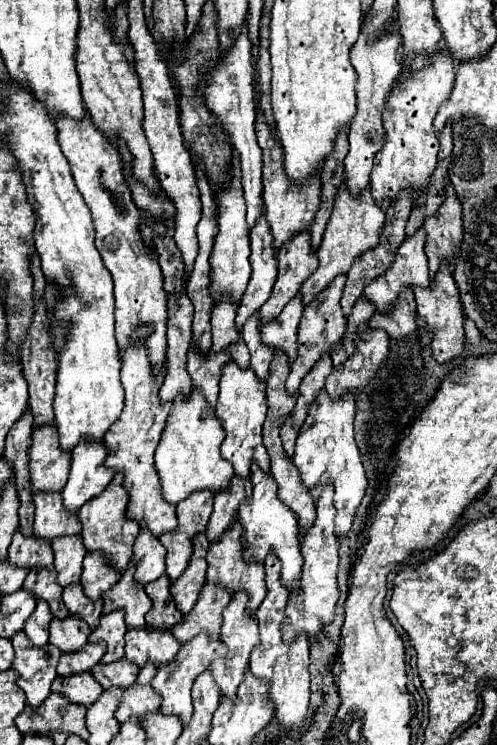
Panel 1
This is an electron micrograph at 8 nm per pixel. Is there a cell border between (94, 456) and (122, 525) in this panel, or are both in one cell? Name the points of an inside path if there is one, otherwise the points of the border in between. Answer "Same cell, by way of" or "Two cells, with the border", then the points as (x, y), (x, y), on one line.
Two cells, with the border (77, 513), (85, 503), (97, 498), (97, 495), (100, 495), (105, 490), (105, 487), (109, 486), (115, 473)

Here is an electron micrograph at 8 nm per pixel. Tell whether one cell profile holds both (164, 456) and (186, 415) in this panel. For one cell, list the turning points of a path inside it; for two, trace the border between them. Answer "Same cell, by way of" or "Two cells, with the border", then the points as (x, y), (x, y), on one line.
Same cell, by way of (173, 436)

